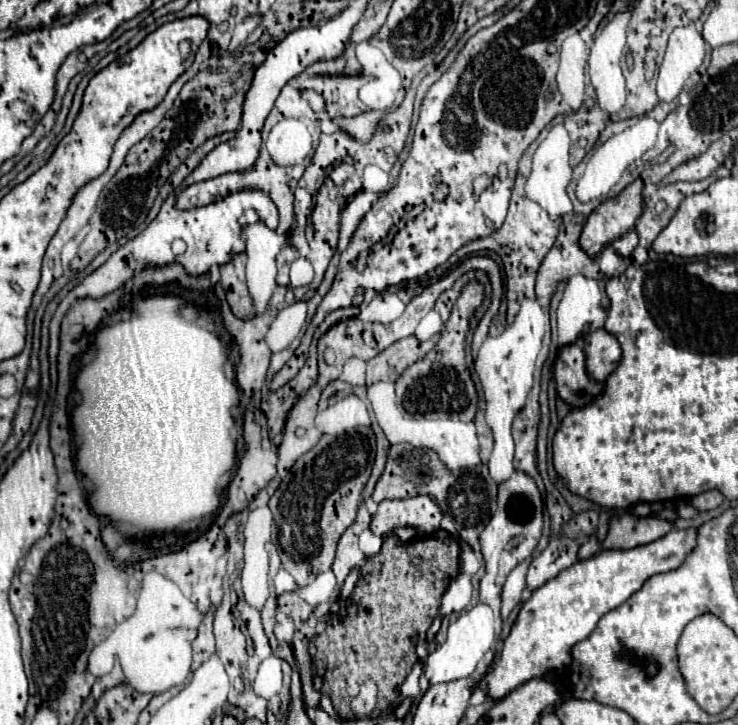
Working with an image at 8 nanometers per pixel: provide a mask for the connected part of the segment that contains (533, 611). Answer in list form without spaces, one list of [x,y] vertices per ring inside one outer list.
[[[673,529],[653,543],[625,551],[601,551],[597,557],[583,559],[561,571],[555,579],[535,589],[531,599],[523,603],[499,657],[477,681],[475,689],[481,689],[493,701],[499,701],[533,677],[545,677],[551,671],[567,669],[571,665],[573,645],[587,639],[597,621],[625,603],[651,575],[679,567],[695,547],[695,539],[695,529]]]

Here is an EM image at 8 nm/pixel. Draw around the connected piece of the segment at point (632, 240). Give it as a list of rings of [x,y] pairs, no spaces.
[[[629,231],[629,233],[623,235],[621,239],[613,241],[613,249],[615,249],[617,255],[621,255],[621,257],[629,257],[635,247],[637,247],[637,233],[635,233],[635,231]]]

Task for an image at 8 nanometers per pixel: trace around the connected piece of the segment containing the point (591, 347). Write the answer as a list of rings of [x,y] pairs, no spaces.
[[[597,329],[585,337],[585,355],[587,371],[591,371],[595,381],[603,383],[621,361],[621,345],[615,335],[607,333],[605,329]]]

